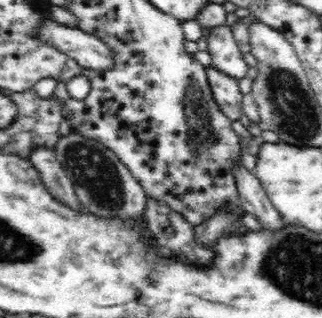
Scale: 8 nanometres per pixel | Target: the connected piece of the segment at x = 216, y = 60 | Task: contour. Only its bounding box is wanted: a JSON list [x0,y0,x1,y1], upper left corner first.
[206,24,248,79]

